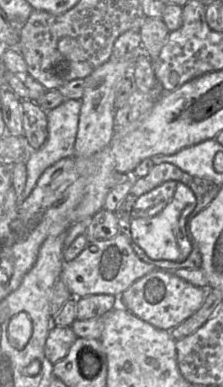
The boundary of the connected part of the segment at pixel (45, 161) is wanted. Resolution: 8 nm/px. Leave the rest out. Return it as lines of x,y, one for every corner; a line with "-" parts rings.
65,100
58,107
47,111
48,138
40,149
32,150
32,152
26,156
27,181
23,193
17,197
18,204
28,198
35,188
38,179
47,168
62,158
71,157
74,155
80,109
81,100

